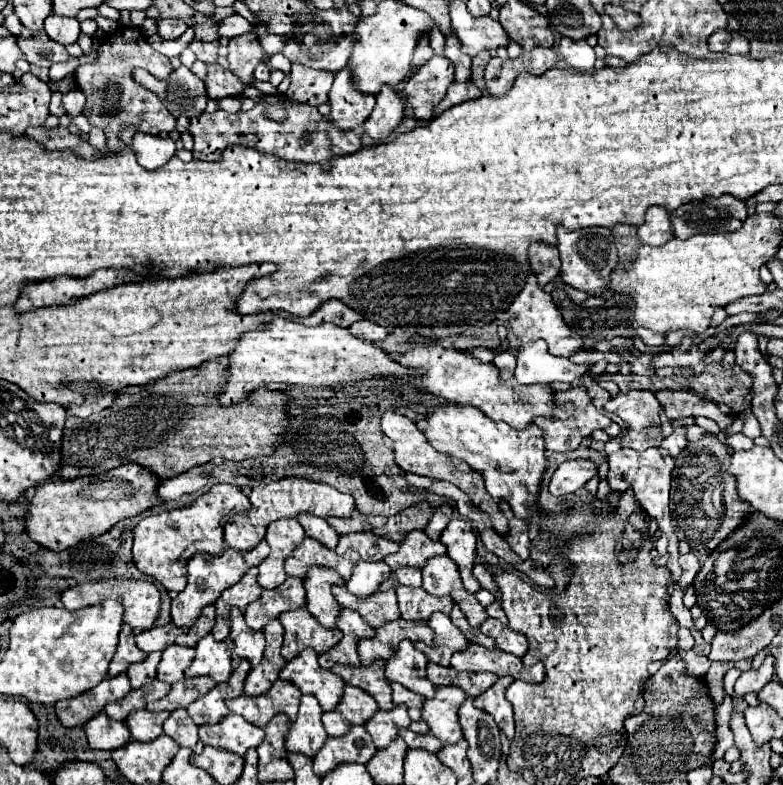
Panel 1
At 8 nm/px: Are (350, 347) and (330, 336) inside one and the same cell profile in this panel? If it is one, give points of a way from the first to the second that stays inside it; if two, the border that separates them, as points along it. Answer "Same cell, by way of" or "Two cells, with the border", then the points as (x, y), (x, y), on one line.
Same cell, by way of (348, 344), (339, 344)

